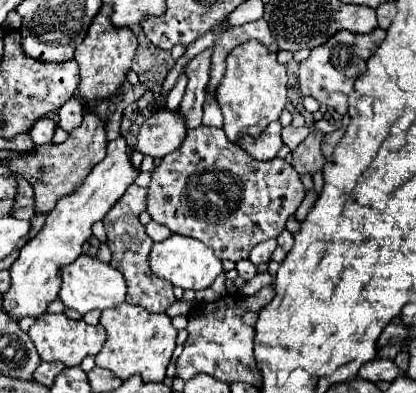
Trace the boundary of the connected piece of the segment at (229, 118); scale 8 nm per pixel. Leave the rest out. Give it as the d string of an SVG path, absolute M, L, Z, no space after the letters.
M251 39L237 45L227 55L227 69L217 87L217 101L221 105L227 133L231 143L237 143L241 137L257 137L271 121L277 121L287 103L287 67L277 61L277 55L271 53L263 43Z

